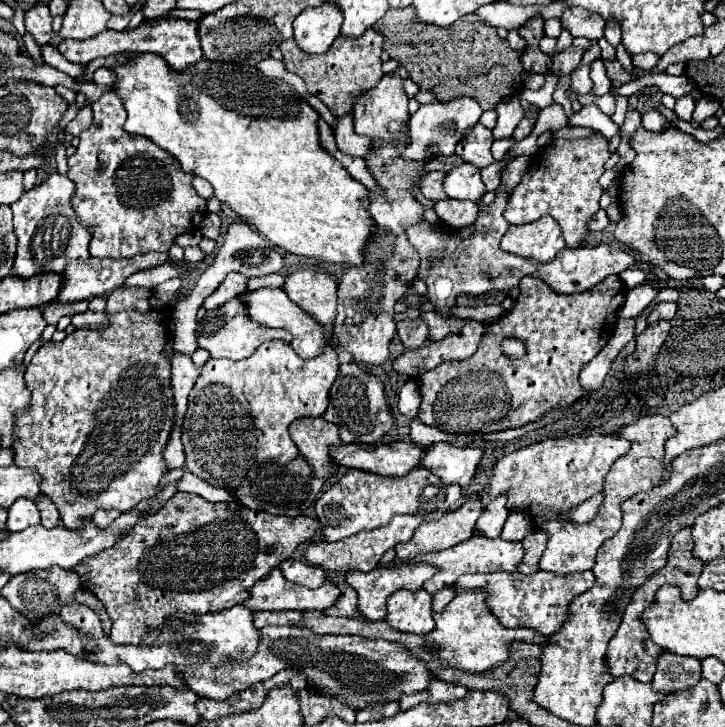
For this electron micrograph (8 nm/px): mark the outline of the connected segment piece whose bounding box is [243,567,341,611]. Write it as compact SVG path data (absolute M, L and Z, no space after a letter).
M275 567L267 577L257 581L249 593L249 599L243 603L251 611L281 611L281 609L317 609L325 611L331 607L341 591L327 581L319 589L307 589L303 585L291 583L281 575L281 569Z

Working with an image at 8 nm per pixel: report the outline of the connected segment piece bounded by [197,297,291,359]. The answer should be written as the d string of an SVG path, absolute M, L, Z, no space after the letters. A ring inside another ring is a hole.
M233 297L225 301L221 307L207 311L205 317L201 319L199 331L197 331L197 345L207 349L211 357L227 357L227 359L247 359L255 353L255 349L263 341L287 341L291 343L291 333L285 333L283 329L271 329L265 325L259 325L247 317L247 311L243 311L243 301L239 297Z

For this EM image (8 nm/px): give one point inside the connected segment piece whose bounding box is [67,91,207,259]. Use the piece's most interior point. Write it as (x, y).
(135, 196)

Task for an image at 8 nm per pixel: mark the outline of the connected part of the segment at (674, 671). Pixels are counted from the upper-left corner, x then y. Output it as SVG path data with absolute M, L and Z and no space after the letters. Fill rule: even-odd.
M663 651L657 659L657 671L653 675L651 687L659 693L675 693L691 689L701 681L701 661L693 657L679 657Z

